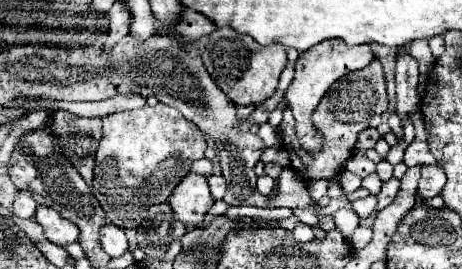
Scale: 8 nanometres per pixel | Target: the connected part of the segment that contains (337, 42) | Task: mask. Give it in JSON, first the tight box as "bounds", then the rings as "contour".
{"bounds":[285,39,375,155],"contour":[[[327,39],[327,41],[311,47],[311,51],[305,51],[299,55],[299,59],[295,63],[295,77],[293,77],[293,81],[287,89],[287,95],[285,95],[285,105],[289,105],[293,109],[296,136],[309,155],[319,153],[323,147],[323,133],[311,121],[313,109],[319,105],[321,97],[327,93],[327,89],[337,79],[341,79],[349,71],[357,71],[357,69],[367,67],[373,59],[375,59],[375,53],[369,43],[349,47],[343,39]]]}

